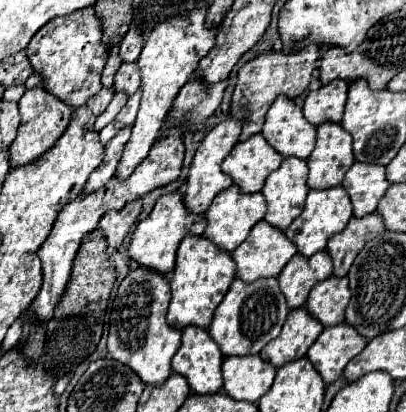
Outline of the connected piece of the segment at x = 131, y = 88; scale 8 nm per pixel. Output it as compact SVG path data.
M125 62L121 64L117 76L115 76L115 82L113 82L113 88L119 92L119 90L125 90L129 96L133 96L137 92L141 84L141 74L139 74L139 68L137 68L137 62Z

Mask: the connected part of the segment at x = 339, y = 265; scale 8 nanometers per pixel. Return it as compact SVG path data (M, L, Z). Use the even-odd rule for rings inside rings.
M369 214L365 218L351 218L343 232L329 238L327 252L333 258L333 276L341 278L347 276L355 256L361 252L361 248L379 236L385 230L379 214Z

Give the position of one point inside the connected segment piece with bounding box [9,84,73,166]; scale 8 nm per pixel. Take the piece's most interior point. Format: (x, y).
(44, 118)

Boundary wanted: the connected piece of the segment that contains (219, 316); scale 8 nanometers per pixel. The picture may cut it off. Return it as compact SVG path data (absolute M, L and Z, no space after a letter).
M235 278L221 306L215 310L215 318L209 326L209 334L217 342L225 358L259 354L269 340L275 340L279 336L287 314L289 308L285 296L279 290L277 278L261 278L259 282L251 282L251 284L245 284L239 278Z

